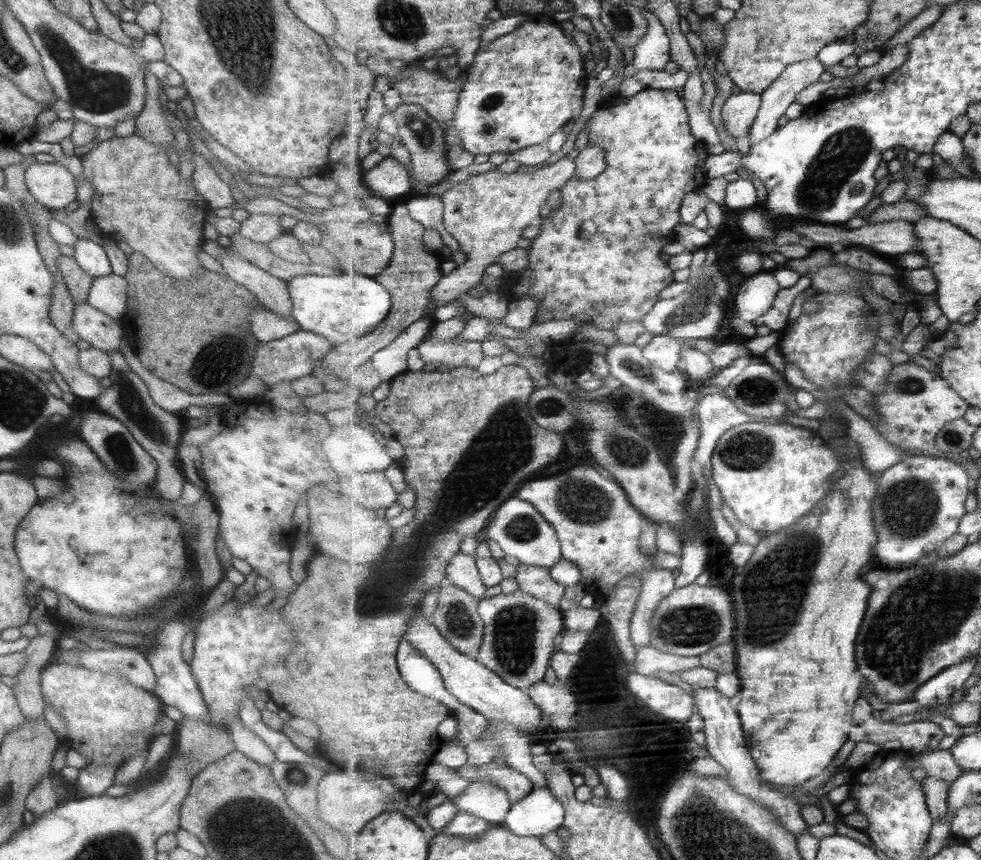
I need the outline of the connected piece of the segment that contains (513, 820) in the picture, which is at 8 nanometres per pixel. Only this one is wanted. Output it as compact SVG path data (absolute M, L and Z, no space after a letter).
M552 787L533 788L523 799L513 802L504 825L520 836L542 837L564 827L567 808Z

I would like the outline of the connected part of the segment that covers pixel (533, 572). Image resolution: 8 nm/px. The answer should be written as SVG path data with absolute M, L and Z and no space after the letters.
M522 562L518 566L515 583L536 598L547 600L557 607L567 591L567 587L553 577L552 571L548 567L530 566Z

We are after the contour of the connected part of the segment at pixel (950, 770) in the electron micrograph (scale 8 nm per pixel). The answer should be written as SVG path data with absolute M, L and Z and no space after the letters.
M938 750L930 754L915 754L915 757L908 762L907 768L911 768L922 776L946 780L950 787L963 774L961 771L963 768L957 764L951 750Z

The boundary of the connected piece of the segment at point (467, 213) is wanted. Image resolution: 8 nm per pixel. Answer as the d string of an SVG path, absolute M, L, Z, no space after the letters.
M564 157L556 164L547 164L536 172L510 174L498 172L497 169L472 176L470 180L460 182L456 188L443 194L446 226L461 243L466 258L432 290L423 317L435 318L440 309L468 295L470 290L482 283L484 272L490 264L497 264L502 254L520 246L526 228L542 224L542 208L548 205L552 192L564 189L578 174L576 160L578 158Z

